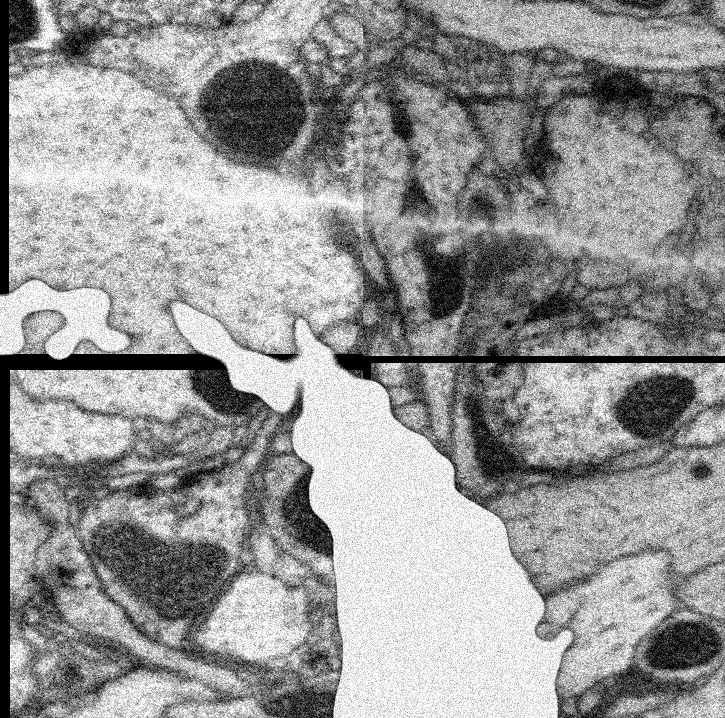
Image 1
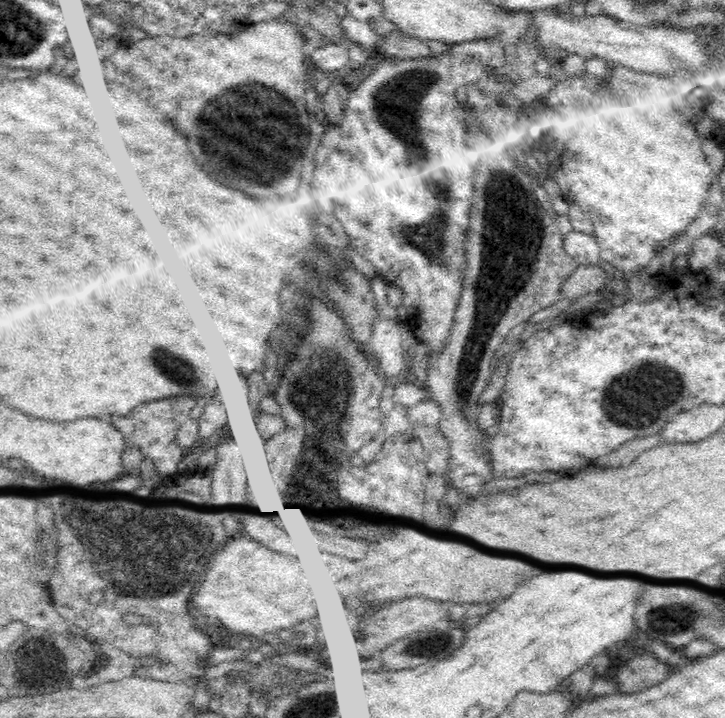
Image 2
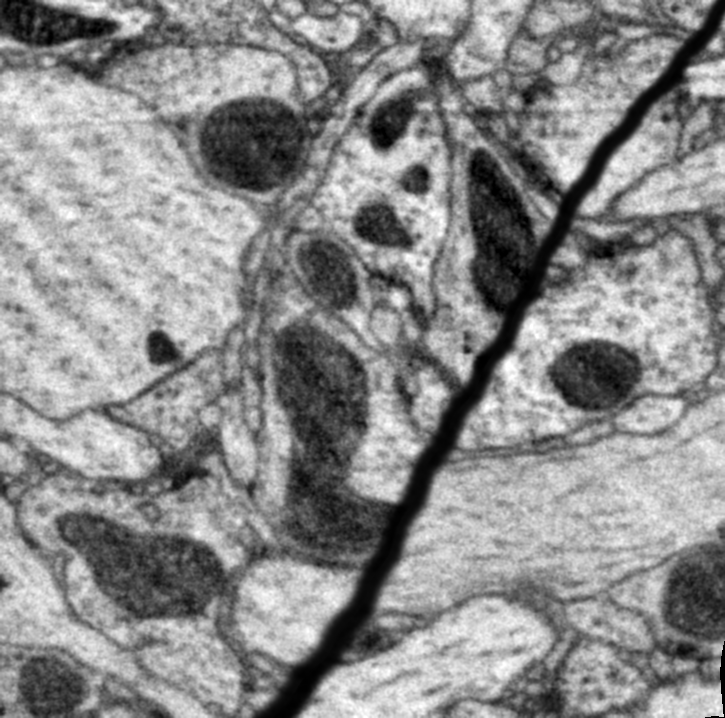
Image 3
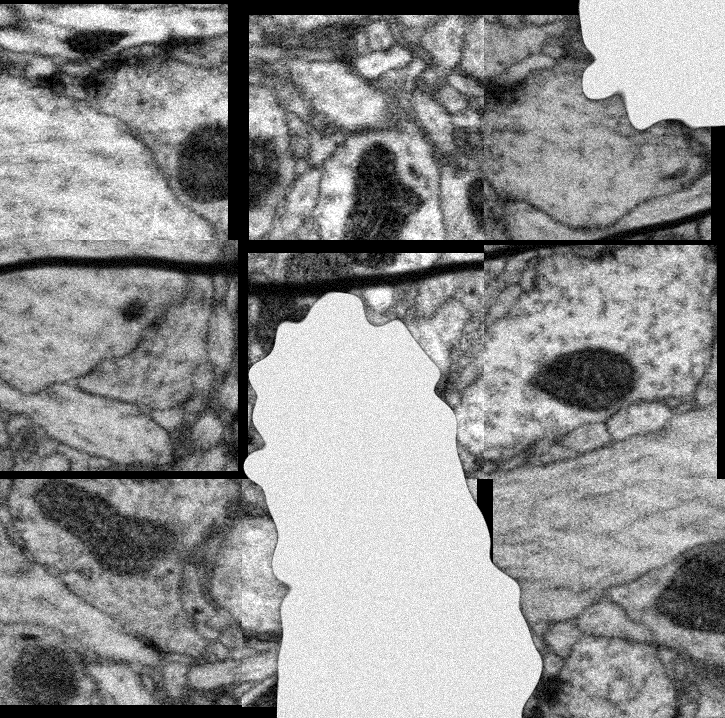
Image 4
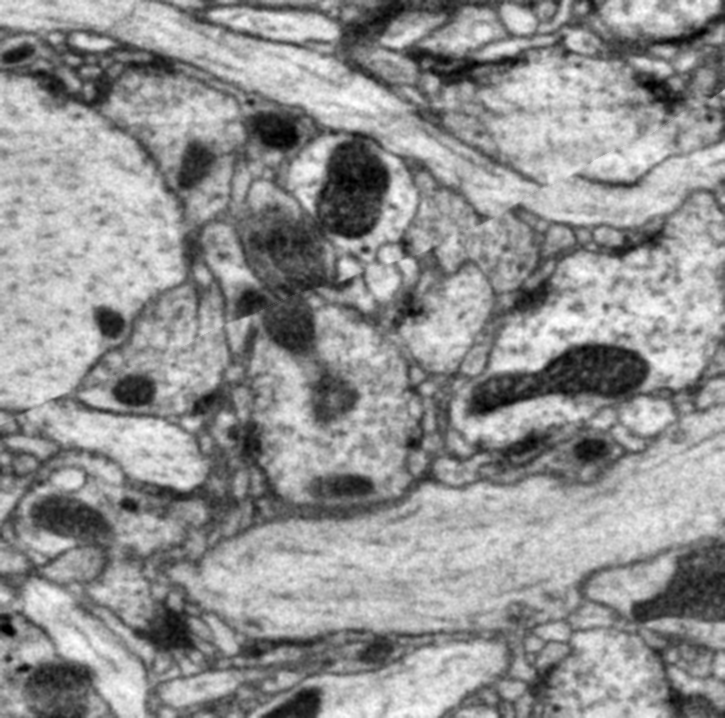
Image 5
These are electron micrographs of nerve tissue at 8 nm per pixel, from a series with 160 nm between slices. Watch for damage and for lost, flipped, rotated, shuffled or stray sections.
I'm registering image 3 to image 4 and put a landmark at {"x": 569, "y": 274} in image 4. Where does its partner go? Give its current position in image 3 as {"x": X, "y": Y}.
{"x": 558, "y": 267}

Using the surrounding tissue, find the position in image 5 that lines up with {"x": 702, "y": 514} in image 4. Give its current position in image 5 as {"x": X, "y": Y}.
{"x": 706, "y": 513}

